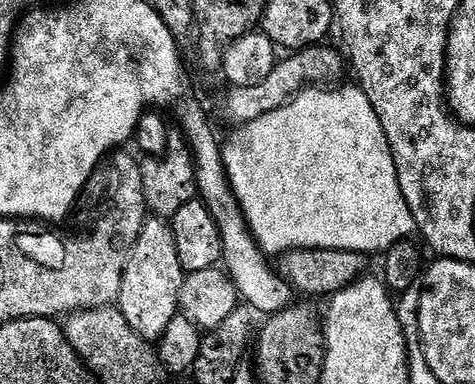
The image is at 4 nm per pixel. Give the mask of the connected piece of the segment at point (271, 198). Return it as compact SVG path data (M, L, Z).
M308 86L303 92L298 93L294 99L286 101L284 106L272 110L272 114L264 114L264 118L256 118L250 124L235 127L233 129L235 132L227 140L225 137L222 144L222 157L224 158L226 173L230 179L230 188L236 194L238 205L242 207L242 213L248 222L250 233L253 234L258 247L266 253L267 257L278 258L281 257L283 252L295 252L301 248L386 254L394 245L403 243L409 237L406 235L410 231L412 233L415 231L414 215L400 188L398 167L394 161L390 143L384 134L384 126L376 114L368 94L364 94L361 87L358 86L353 86L354 88L338 87L342 86L334 86L329 90L322 86Z

